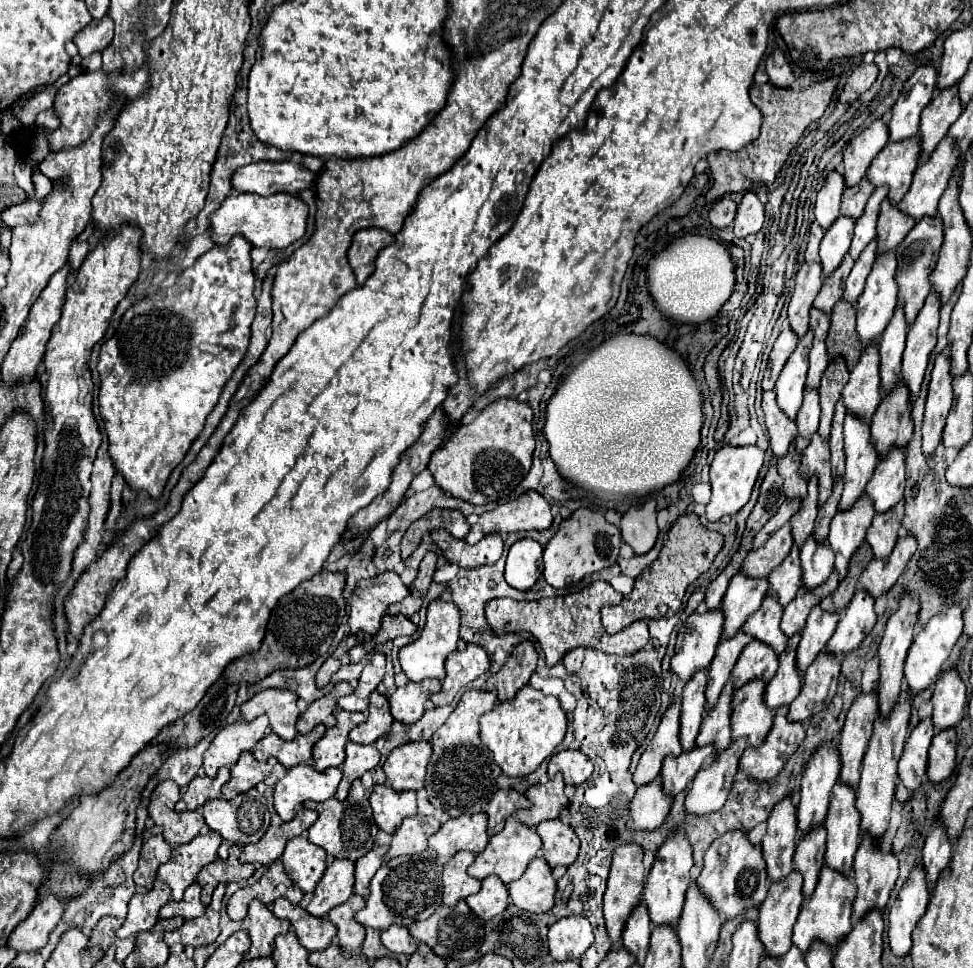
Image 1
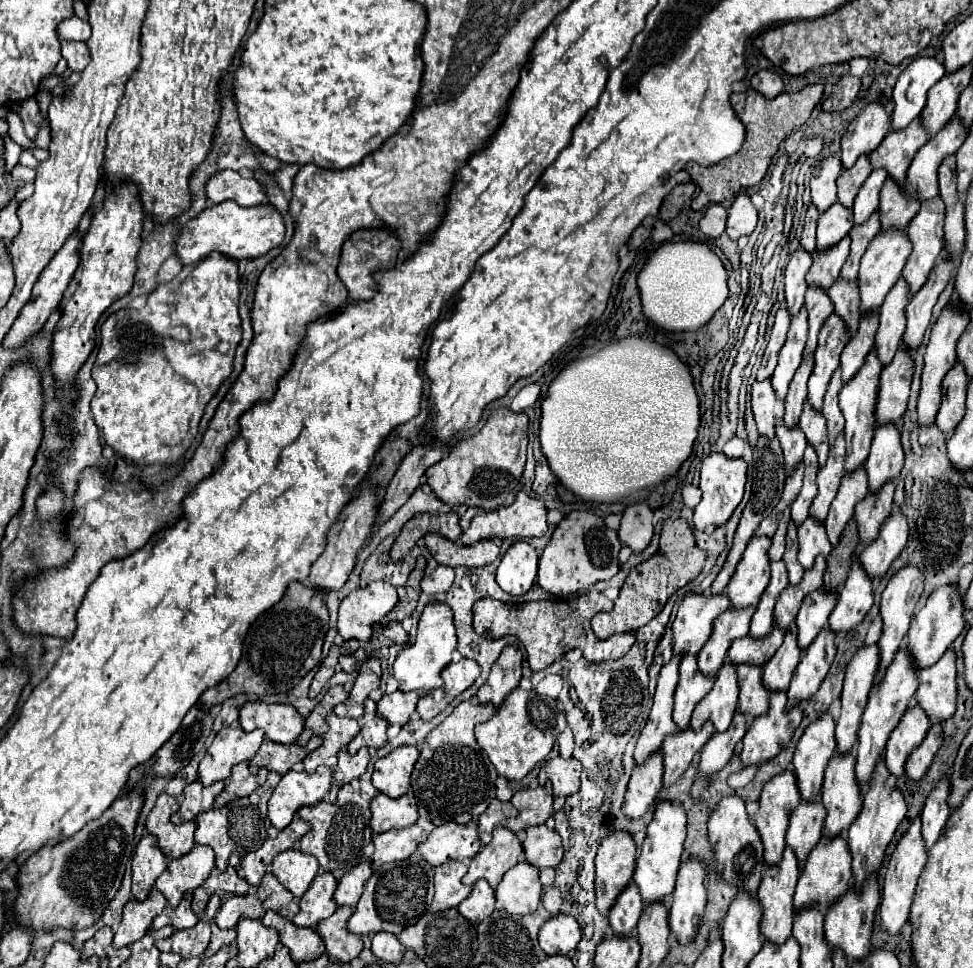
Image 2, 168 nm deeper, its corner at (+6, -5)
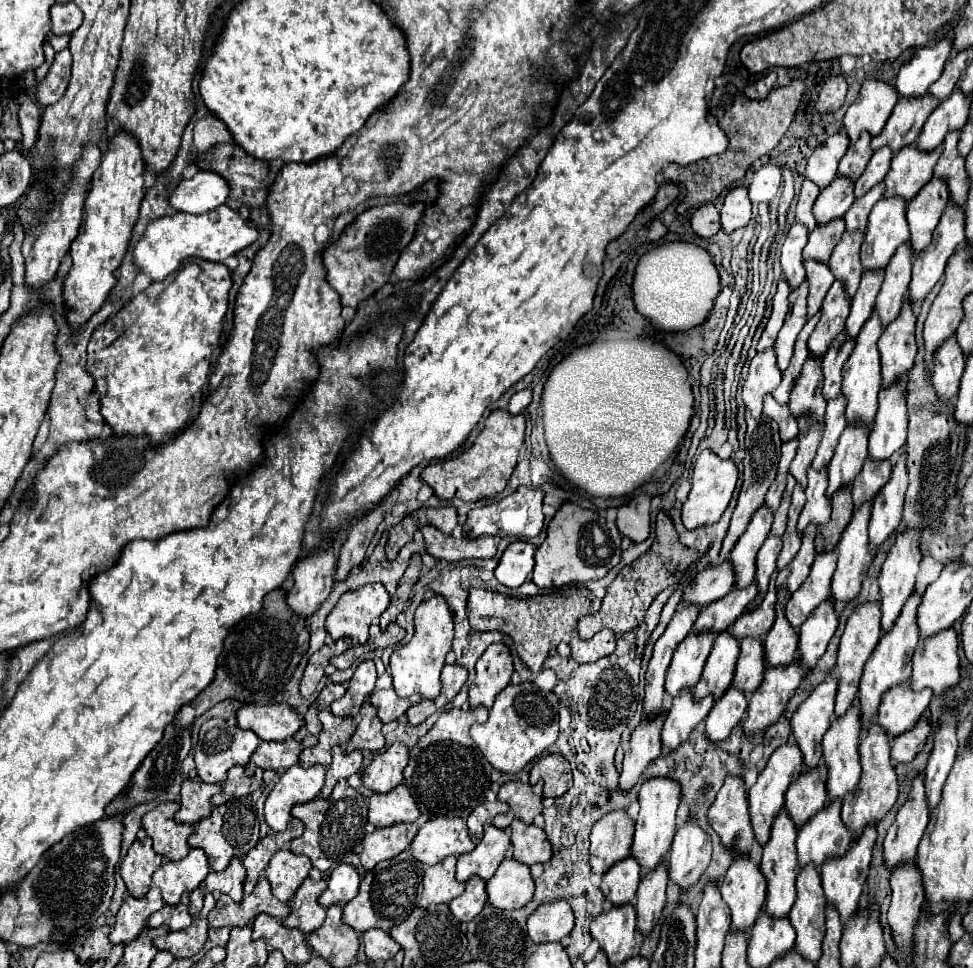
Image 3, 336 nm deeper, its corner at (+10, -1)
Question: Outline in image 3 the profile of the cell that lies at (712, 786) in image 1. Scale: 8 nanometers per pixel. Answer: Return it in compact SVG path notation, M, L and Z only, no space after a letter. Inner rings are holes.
M729 687L729 691L713 705L705 719L705 737L709 737L711 743L725 741L731 729L743 719L745 703L745 693L735 687Z

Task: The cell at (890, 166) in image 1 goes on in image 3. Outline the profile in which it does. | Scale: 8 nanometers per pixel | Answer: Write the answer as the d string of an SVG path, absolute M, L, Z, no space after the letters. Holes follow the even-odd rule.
M923 95L921 99L899 99L881 135L871 139L871 149L891 147L897 153L909 143L915 143L927 117L937 105L939 101L931 95Z

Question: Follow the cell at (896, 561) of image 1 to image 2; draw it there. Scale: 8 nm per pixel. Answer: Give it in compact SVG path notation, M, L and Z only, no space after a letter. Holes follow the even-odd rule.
M893 511L879 529L877 539L859 551L861 565L873 577L883 577L893 559L905 549L909 541L909 525L903 511Z

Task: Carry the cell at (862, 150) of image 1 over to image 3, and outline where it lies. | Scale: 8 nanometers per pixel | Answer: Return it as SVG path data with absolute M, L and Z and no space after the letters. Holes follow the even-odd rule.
M875 79L865 81L861 85L859 97L847 109L843 119L843 127L849 141L855 143L863 131L869 131L871 137L879 135L897 101L899 95L893 85Z

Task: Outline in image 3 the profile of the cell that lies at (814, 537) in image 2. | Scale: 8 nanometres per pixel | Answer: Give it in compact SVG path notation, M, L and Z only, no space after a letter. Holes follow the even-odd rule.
M809 469L809 485L805 489L807 495L807 503L799 515L799 537L803 537L805 527L809 527L809 523L813 525L825 525L829 521L831 515L831 505L825 497L825 489L827 489L827 471L815 471Z

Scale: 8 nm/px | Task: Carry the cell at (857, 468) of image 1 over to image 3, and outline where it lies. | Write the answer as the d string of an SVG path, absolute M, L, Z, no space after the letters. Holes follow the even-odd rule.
M873 311L869 321L861 329L861 333L857 335L853 355L845 361L841 393L845 395L845 401L847 401L847 407L845 407L847 423L861 423L865 427L871 427L871 423L875 419L875 413L877 413L877 393L881 389L881 367L879 367L879 349L877 349L877 341L881 337L881 333L883 333L881 321L879 321L877 313Z

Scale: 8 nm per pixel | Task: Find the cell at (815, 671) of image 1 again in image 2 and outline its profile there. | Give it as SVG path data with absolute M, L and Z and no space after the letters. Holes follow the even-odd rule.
M823 629L813 643L803 651L803 659L799 661L791 687L787 691L789 705L807 701L819 689L821 681L825 679L831 663L835 657L835 633L831 629Z

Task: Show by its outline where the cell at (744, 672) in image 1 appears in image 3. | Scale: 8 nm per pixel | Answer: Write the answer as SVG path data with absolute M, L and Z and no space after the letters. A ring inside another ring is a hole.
M771 579L769 583L769 591L763 599L763 603L753 609L753 611L747 611L743 613L735 623L733 627L729 629L731 635L735 639L745 639L745 637L753 637L753 639L761 639L775 623L775 597L777 597L777 591L775 591L775 579Z

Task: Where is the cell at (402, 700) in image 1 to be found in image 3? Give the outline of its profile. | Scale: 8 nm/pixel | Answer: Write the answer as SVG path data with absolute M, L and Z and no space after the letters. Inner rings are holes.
M393 687L387 691L373 691L369 697L369 703L377 709L377 715L383 723L395 721L401 715L407 713L407 709L415 703L421 701L421 695L411 695L411 697L399 697Z

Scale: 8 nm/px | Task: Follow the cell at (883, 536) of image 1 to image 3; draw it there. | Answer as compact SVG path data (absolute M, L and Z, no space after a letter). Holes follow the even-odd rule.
M867 459L857 479L851 483L851 493L855 507L861 507L863 503L871 503L877 497L877 491L889 481L891 475L891 463L885 461L871 461Z

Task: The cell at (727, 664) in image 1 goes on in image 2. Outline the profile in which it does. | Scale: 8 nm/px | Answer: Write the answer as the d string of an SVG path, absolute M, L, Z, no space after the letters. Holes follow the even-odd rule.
M729 607L713 621L713 631L697 655L701 673L715 675L719 671L719 667L725 663L731 641L737 637L745 637L749 633L749 621L753 611L755 607L745 607L745 609Z

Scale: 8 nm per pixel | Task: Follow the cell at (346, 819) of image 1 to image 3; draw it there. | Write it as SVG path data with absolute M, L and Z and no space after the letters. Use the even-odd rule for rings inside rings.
M341 779L329 799L313 799L305 805L295 805L291 815L305 823L305 833L291 841L291 851L297 855L307 855L313 867L325 873L341 865L345 857L355 851L355 845L363 841L363 829L367 823L367 803L365 797L347 783L347 779Z

